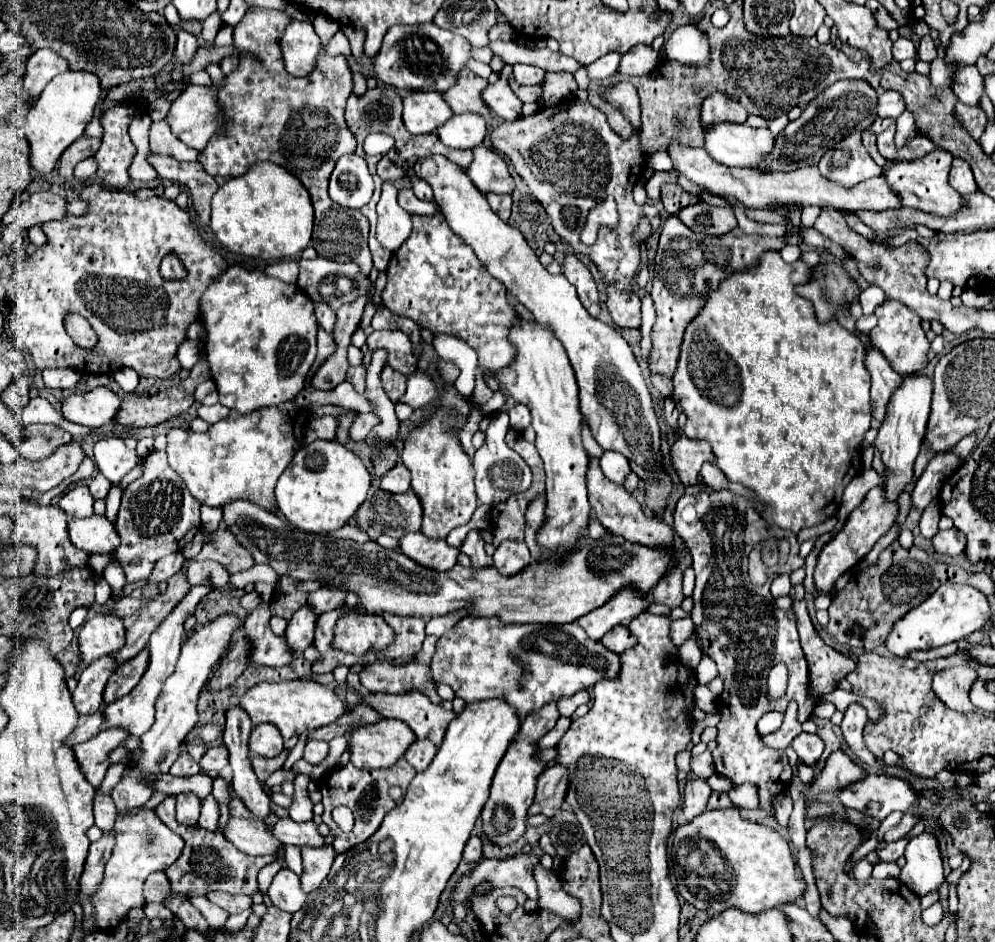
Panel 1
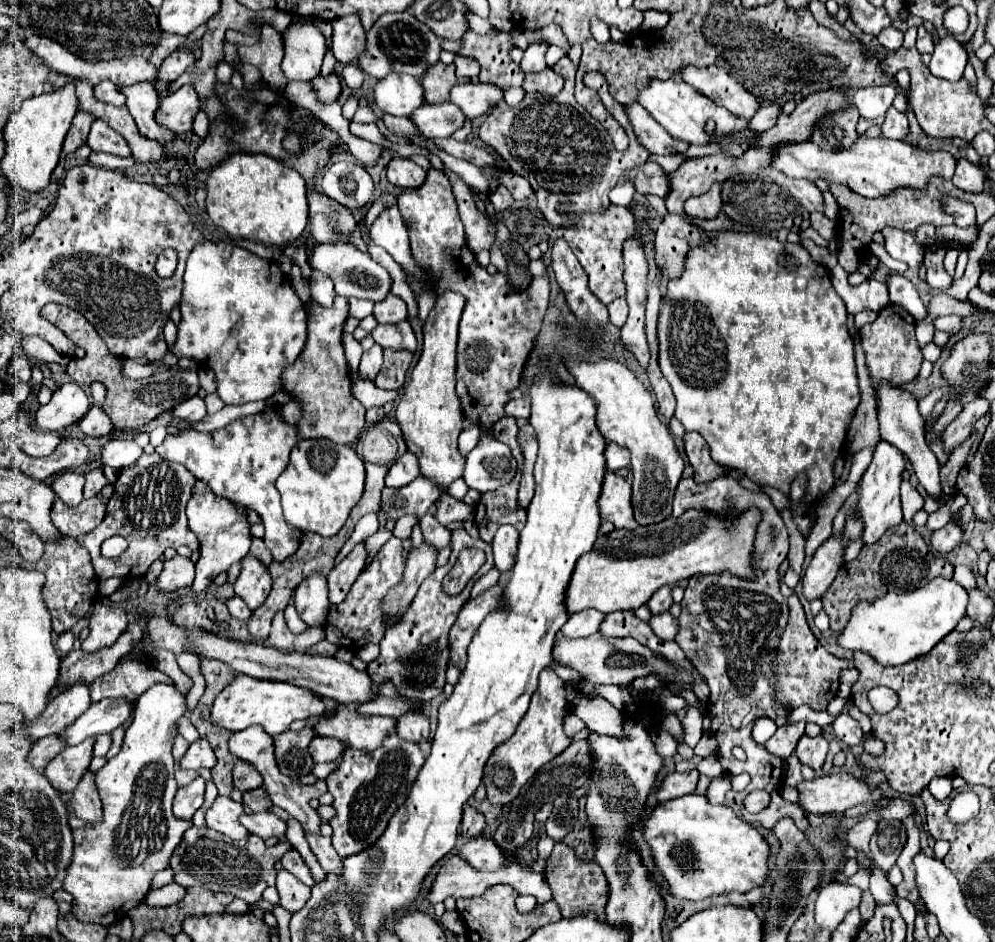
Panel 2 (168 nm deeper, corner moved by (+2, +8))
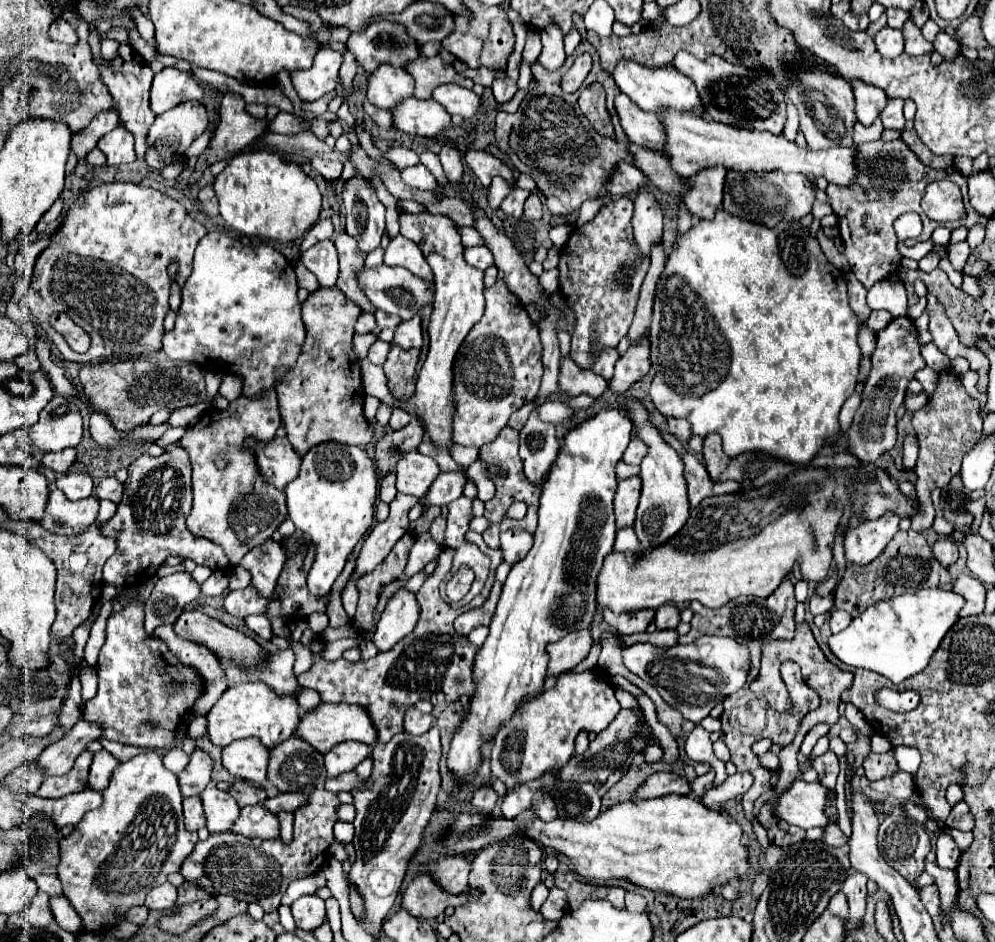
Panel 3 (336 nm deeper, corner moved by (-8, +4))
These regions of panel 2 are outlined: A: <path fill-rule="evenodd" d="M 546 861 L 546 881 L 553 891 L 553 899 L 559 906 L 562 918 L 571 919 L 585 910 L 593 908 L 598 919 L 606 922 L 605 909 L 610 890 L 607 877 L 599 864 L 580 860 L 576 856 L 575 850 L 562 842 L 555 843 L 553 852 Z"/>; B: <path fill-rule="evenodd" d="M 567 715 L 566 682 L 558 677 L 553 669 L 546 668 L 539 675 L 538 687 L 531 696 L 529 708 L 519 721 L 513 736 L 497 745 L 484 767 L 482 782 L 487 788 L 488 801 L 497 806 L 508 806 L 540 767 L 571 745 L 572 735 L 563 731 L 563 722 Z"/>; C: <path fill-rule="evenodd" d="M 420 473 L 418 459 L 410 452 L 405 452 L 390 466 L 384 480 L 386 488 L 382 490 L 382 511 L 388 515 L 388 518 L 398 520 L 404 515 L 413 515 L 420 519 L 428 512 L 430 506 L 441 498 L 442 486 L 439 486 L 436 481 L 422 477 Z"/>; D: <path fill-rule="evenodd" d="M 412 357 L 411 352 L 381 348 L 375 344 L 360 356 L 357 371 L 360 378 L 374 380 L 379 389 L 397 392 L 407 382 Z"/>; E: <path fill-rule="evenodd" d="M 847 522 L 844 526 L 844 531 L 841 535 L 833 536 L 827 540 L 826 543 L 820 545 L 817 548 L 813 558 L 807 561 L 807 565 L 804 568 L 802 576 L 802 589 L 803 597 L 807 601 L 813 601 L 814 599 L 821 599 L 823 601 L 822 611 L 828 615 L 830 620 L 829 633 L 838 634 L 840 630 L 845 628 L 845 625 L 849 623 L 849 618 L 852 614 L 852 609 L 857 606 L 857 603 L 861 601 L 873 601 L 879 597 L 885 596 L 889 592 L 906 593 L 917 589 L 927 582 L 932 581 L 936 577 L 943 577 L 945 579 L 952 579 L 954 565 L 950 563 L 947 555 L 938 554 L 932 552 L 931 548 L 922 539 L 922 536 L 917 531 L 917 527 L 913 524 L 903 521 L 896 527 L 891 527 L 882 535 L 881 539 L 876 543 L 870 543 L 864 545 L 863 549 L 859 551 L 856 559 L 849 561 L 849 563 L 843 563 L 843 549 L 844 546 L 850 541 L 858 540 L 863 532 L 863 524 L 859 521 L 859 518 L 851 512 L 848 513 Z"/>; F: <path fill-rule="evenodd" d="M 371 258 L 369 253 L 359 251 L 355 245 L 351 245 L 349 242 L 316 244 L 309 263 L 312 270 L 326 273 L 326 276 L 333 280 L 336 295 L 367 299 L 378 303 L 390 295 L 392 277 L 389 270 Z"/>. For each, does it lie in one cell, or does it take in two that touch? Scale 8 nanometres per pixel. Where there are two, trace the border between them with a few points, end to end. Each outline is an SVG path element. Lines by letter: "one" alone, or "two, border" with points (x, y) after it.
A: one
B: one
C: two, border (420, 474), (400, 487), (386, 488)
D: two, border (384, 348), (383, 362), (374, 380)
E: two, border (843, 563), (837, 569), (834, 579), (824, 591), (821, 599)
F: one

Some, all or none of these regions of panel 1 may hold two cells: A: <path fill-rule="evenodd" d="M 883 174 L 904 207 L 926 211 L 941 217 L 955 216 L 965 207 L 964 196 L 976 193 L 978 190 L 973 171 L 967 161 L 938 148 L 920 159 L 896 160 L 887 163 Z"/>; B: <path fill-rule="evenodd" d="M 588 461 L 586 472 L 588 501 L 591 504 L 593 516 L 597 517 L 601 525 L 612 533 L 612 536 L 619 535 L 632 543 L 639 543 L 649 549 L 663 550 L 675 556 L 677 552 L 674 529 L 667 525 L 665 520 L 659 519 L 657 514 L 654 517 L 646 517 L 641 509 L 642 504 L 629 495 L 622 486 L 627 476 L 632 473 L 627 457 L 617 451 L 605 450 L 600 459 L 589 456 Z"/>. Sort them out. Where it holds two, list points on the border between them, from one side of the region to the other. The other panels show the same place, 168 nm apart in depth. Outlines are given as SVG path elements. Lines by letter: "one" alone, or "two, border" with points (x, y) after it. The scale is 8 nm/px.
A: two, border (952, 156), (947, 178), (948, 182), (964, 195)
B: two, border (600, 459), (599, 467), (603, 474), (609, 480), (621, 485)

